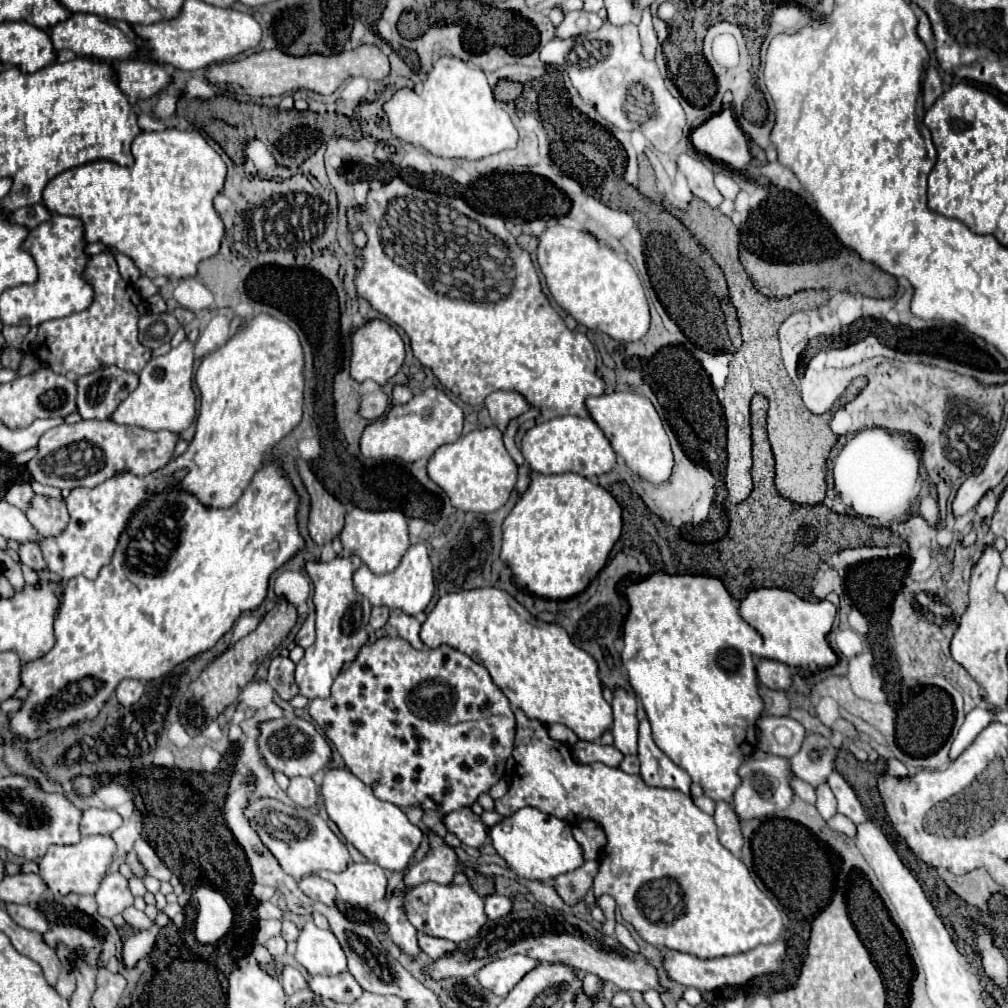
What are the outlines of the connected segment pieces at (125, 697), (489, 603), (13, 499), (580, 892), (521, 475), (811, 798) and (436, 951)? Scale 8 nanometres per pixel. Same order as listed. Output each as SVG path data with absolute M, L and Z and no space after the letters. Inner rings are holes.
M122 680L116 686L116 698L122 706L132 706L132 702L138 702L138 698L144 694L144 684L140 680Z
M480 588L442 596L422 624L420 638L428 648L446 644L486 666L512 708L526 712L530 720L560 722L580 740L598 740L612 728L612 708L602 696L598 662L574 646L562 626L536 620L504 590Z
M14 484L6 494L6 502L20 508L22 512L30 508L32 498L34 498L34 490L30 488L30 484Z
M586 860L580 870L556 878L556 892L566 904L574 904L582 900L584 894L590 890L596 874L598 874L598 860Z
M520 466L518 468L518 484L516 484L518 498L528 490L528 486L530 486L530 468L528 466Z
M792 778L792 788L794 788L794 792L796 792L804 802L808 802L808 804L814 804L814 802L816 802L816 792L814 792L814 788L812 788L810 784L802 782L800 778Z
M418 934L418 944L434 960L440 960L440 958L444 958L450 952L456 950L454 942L448 942L448 940L442 940L442 938L432 938L432 936L426 936L426 934Z

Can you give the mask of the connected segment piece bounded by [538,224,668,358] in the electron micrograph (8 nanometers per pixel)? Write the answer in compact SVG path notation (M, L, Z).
M560 224L548 226L544 234L538 236L538 264L546 276L546 284L554 300L568 314L572 314L574 320L578 320L578 324L590 330L606 332L614 340L630 342L624 344L624 352L628 356L650 358L662 346L668 346L668 330L664 328L654 306L650 324L648 302L636 270L616 252L602 248L592 236L564 228Z

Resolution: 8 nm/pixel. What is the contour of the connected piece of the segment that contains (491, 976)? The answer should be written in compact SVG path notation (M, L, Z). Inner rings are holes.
M514 954L502 960L494 960L486 964L482 970L478 970L476 978L478 982L492 990L498 996L506 996L530 970L534 970L540 962L522 954Z

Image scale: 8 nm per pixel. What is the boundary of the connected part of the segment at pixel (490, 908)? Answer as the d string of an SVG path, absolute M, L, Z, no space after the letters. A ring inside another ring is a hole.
M492 894L492 896L486 898L486 908L484 910L486 910L486 916L490 920L498 920L512 910L512 900L506 898L506 896L500 896L500 894Z

